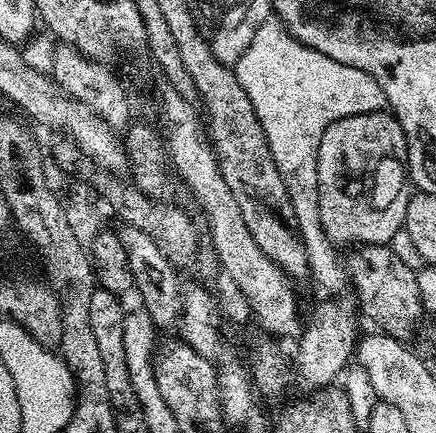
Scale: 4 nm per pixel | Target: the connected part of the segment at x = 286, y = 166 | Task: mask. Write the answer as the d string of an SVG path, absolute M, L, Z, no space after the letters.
M276 18L267 19L256 31L255 38L252 39L251 46L247 47L243 58L239 58L239 62L235 65L237 73L237 81L243 86L243 90L247 90L247 98L251 98L251 106L255 110L255 114L259 118L259 122L263 126L263 134L267 134L267 146L271 146L271 154L275 158L275 166L279 170L279 174L283 178L283 182L289 191L289 201L293 207L293 222L297 230L297 235L301 238L301 245L305 251L305 262L307 265L308 275L313 275L313 280L322 288L325 294L341 294L347 288L347 272L343 267L343 260L337 257L338 249L327 238L327 234L323 230L323 222L319 218L319 178L317 177L317 147L323 138L323 134L327 130L327 126L331 126L331 122L342 120L348 116L358 116L359 114L367 114L368 112L379 112L386 107L385 95L383 90L379 90L379 82L375 82L375 78L371 78L371 74L367 74L363 70L359 70L355 66L347 66L343 62L335 62L335 58L327 58L327 54L319 54L319 50L311 50L307 46L303 46L303 42L299 42L289 33L284 24Z

